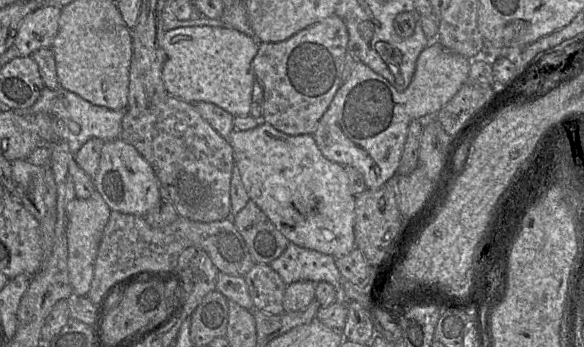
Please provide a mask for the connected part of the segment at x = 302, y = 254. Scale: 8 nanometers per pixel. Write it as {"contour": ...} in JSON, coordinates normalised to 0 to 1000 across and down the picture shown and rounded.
{"contour":[[[495,697],[488,723],[461,764],[490,821],[514,807],[531,807],[538,816],[558,810],[570,821],[577,841],[575,870],[598,867],[586,844],[584,790],[574,744],[567,735]]]}

